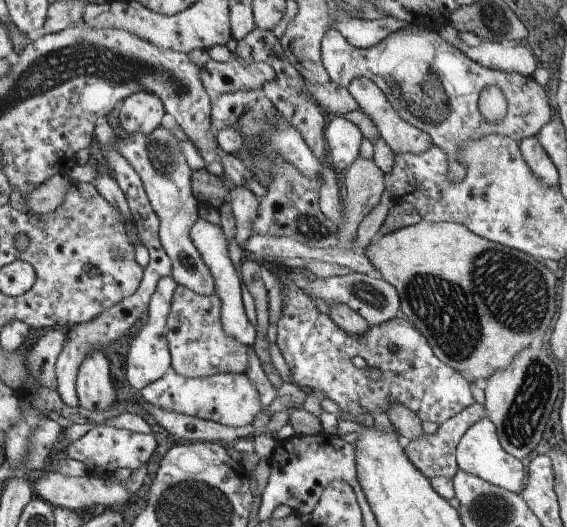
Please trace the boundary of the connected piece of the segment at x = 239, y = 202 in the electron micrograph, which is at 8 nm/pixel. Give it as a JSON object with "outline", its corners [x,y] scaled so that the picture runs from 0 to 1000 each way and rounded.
{"outline":[[[434,351],[414,353],[402,368],[414,414],[416,440],[420,440],[416,455],[429,471],[432,455],[437,455],[437,450],[446,444],[443,429],[453,408],[457,374],[448,370]]]}

